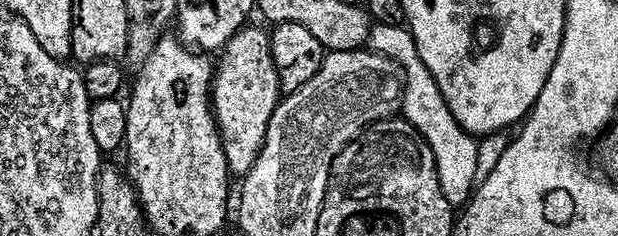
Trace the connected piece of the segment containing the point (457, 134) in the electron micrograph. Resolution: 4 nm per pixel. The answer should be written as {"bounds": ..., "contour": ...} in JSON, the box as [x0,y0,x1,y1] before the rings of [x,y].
{"bounds":[367,24,480,210],"contour":[[[380,24],[372,32],[367,47],[371,51],[378,52],[382,56],[389,56],[391,60],[395,60],[401,68],[404,69],[404,99],[402,101],[403,119],[420,131],[420,136],[428,143],[430,150],[436,159],[436,169],[438,170],[438,178],[442,186],[442,194],[446,194],[446,202],[452,204],[453,209],[460,210],[467,205],[468,201],[474,195],[474,189],[478,184],[480,172],[480,148],[477,137],[467,132],[463,126],[454,118],[454,114],[450,110],[450,106],[446,106],[446,98],[442,98],[442,90],[438,90],[438,82],[434,82],[434,78],[430,74],[430,70],[426,70],[426,62],[422,62],[422,58],[418,54],[418,46],[416,39],[412,37],[411,31],[407,27],[399,28],[396,24]]]}

